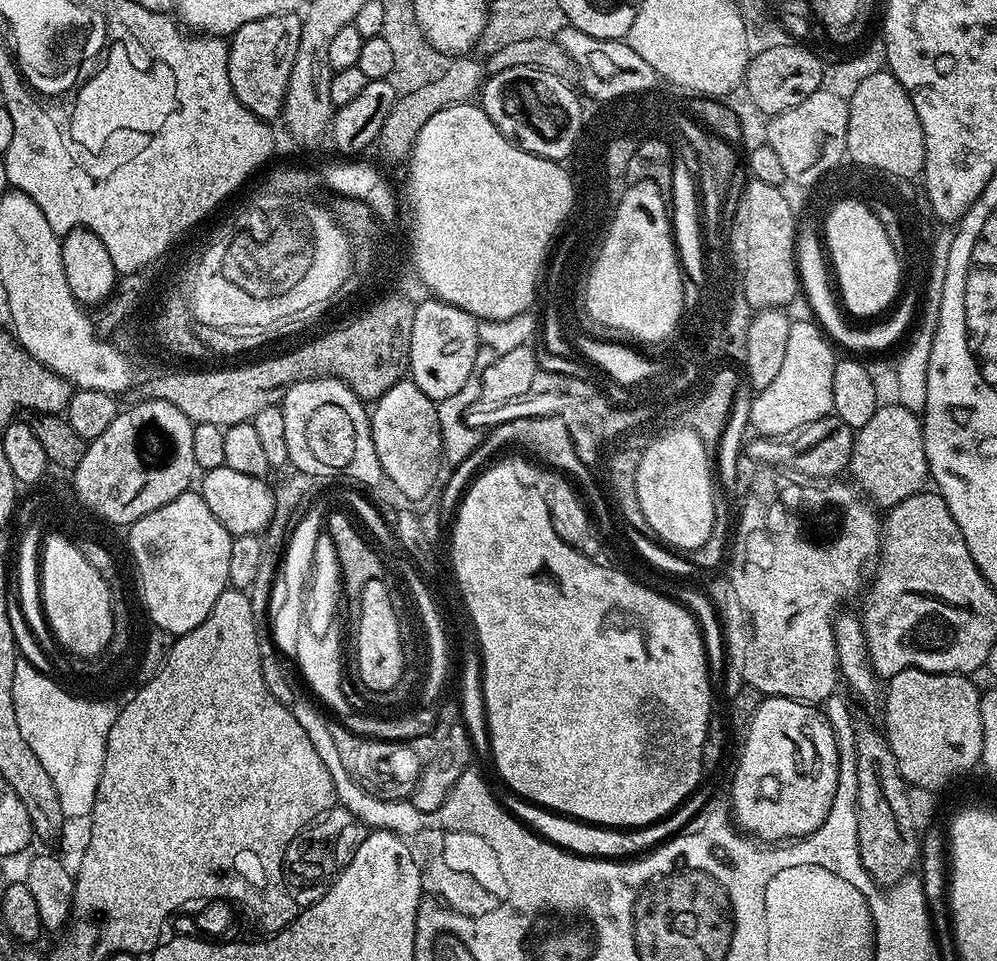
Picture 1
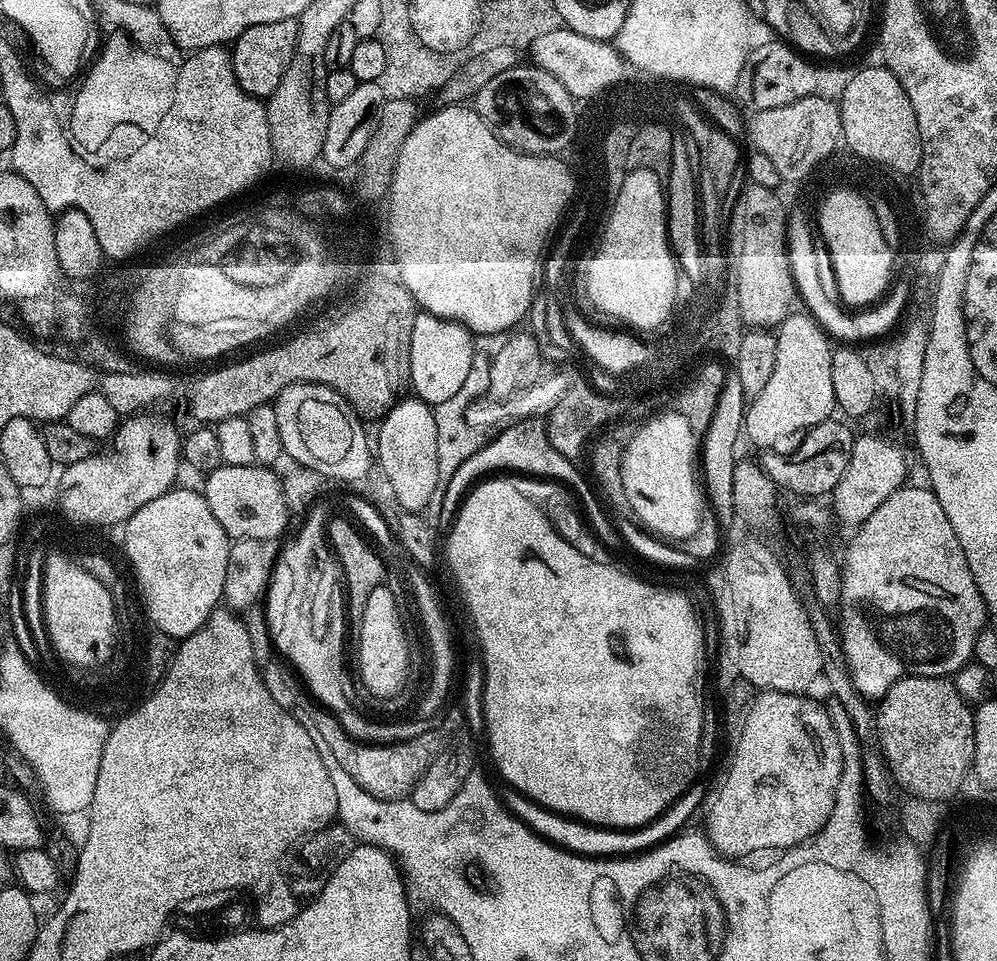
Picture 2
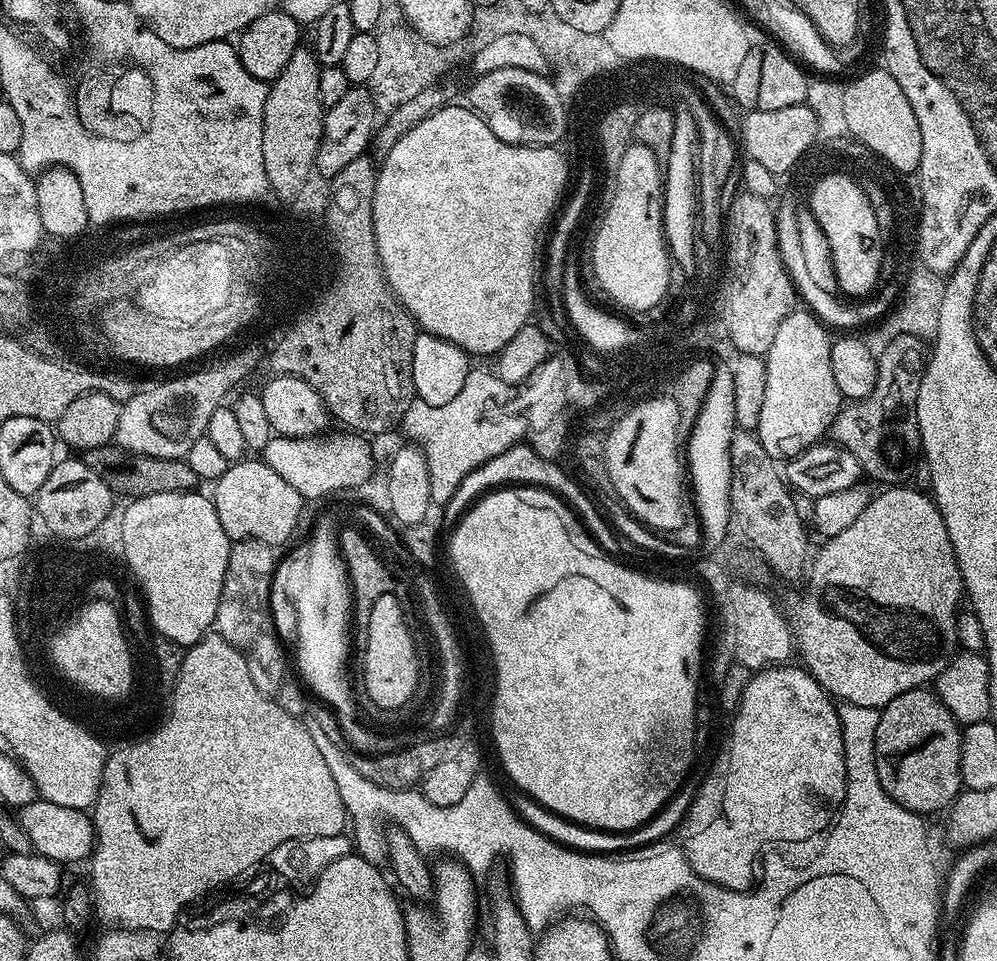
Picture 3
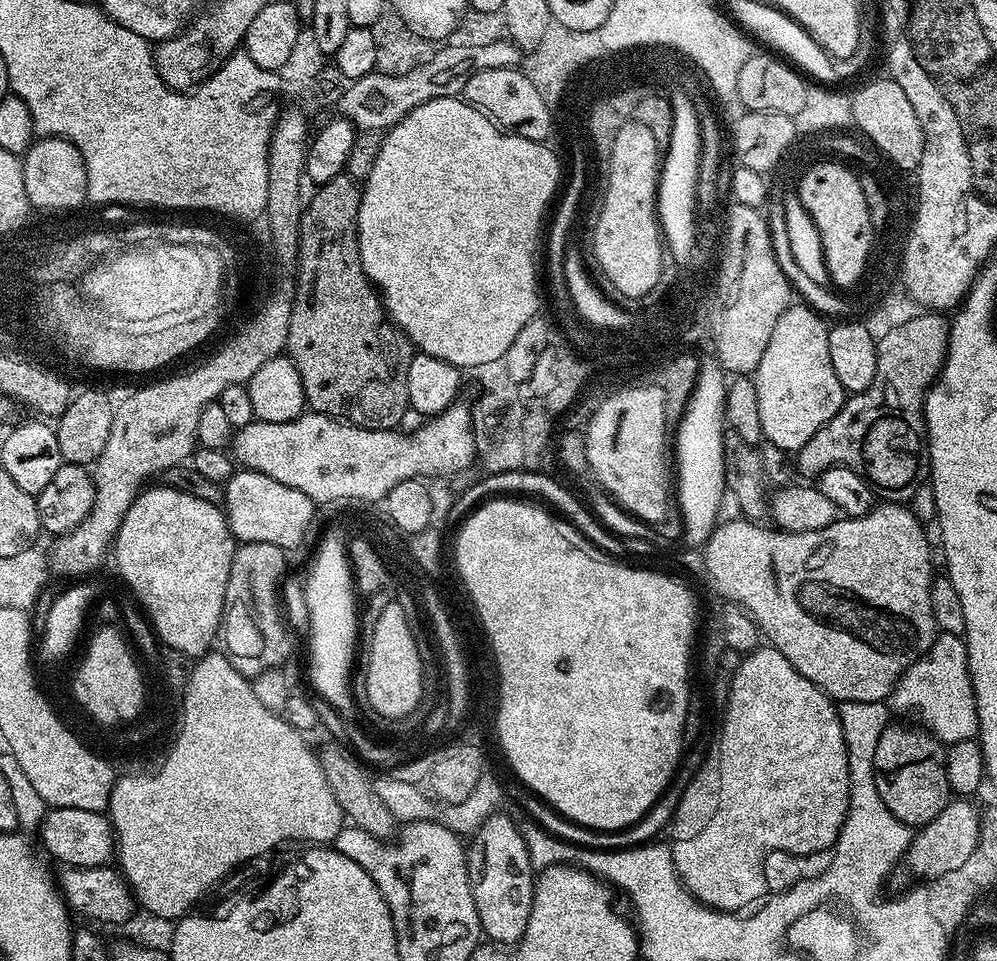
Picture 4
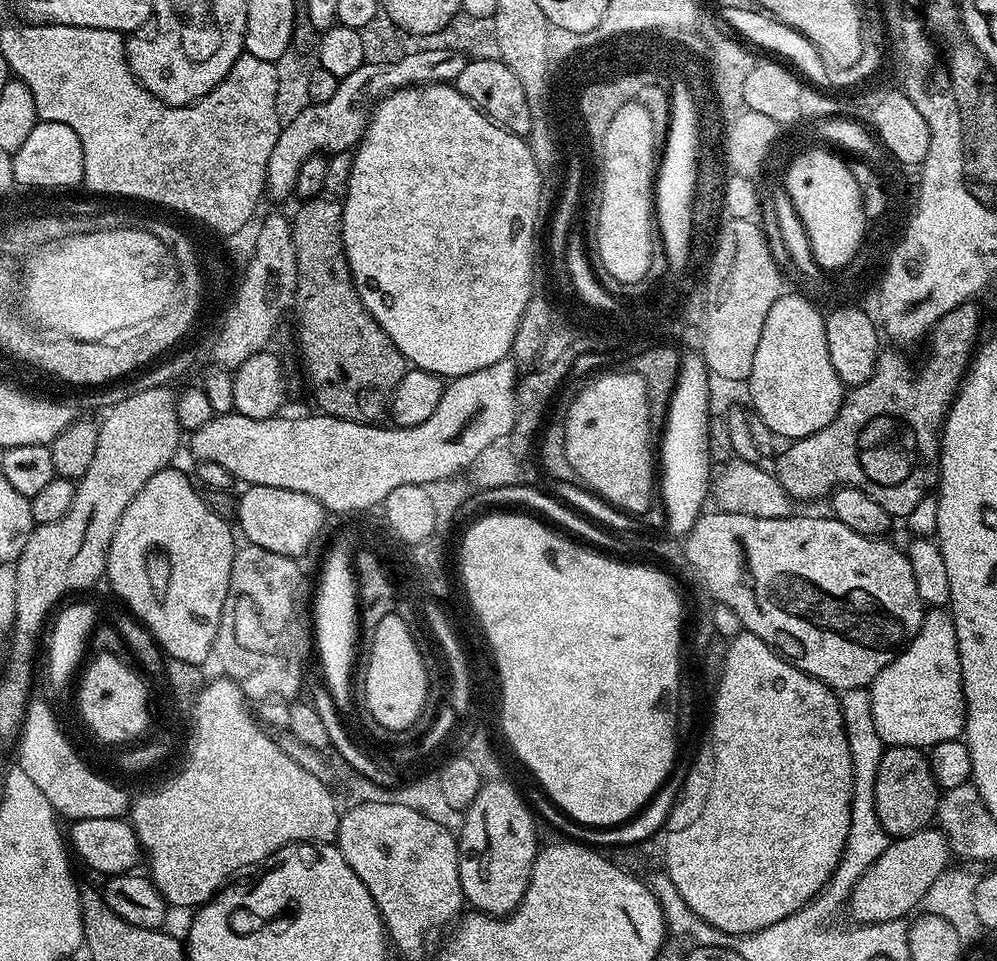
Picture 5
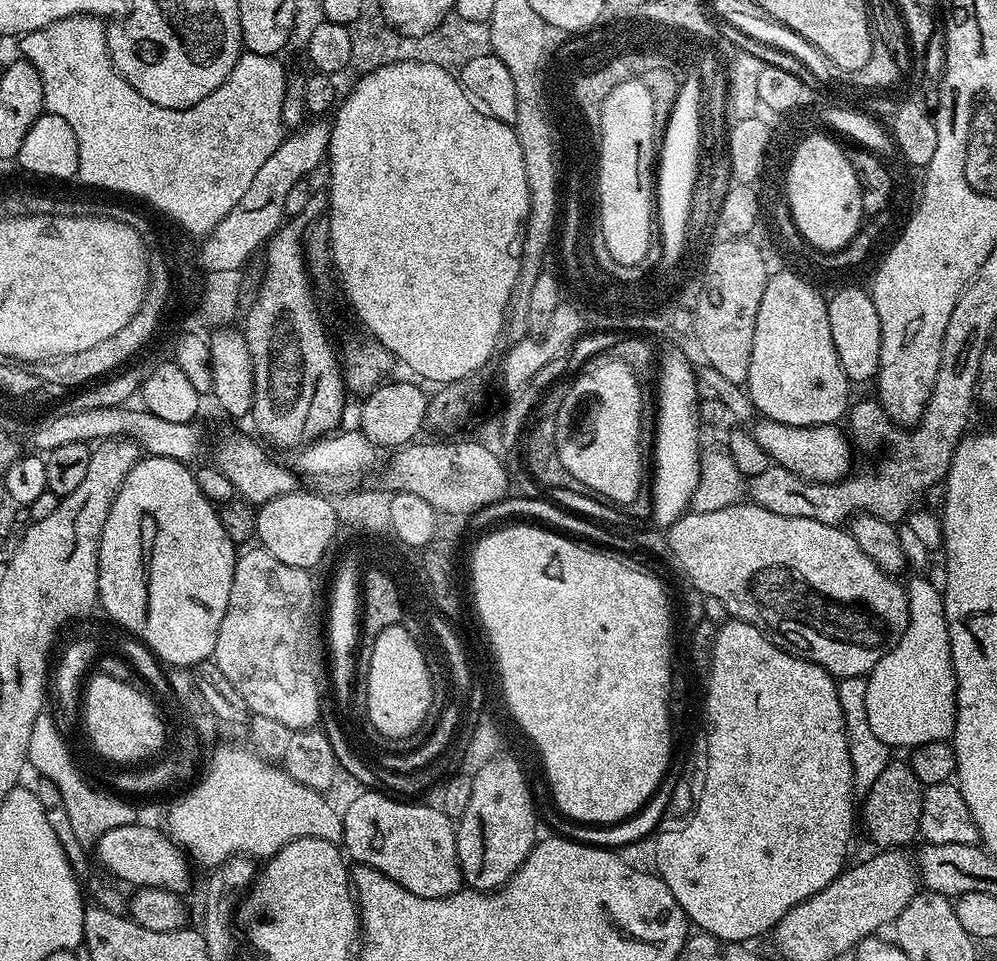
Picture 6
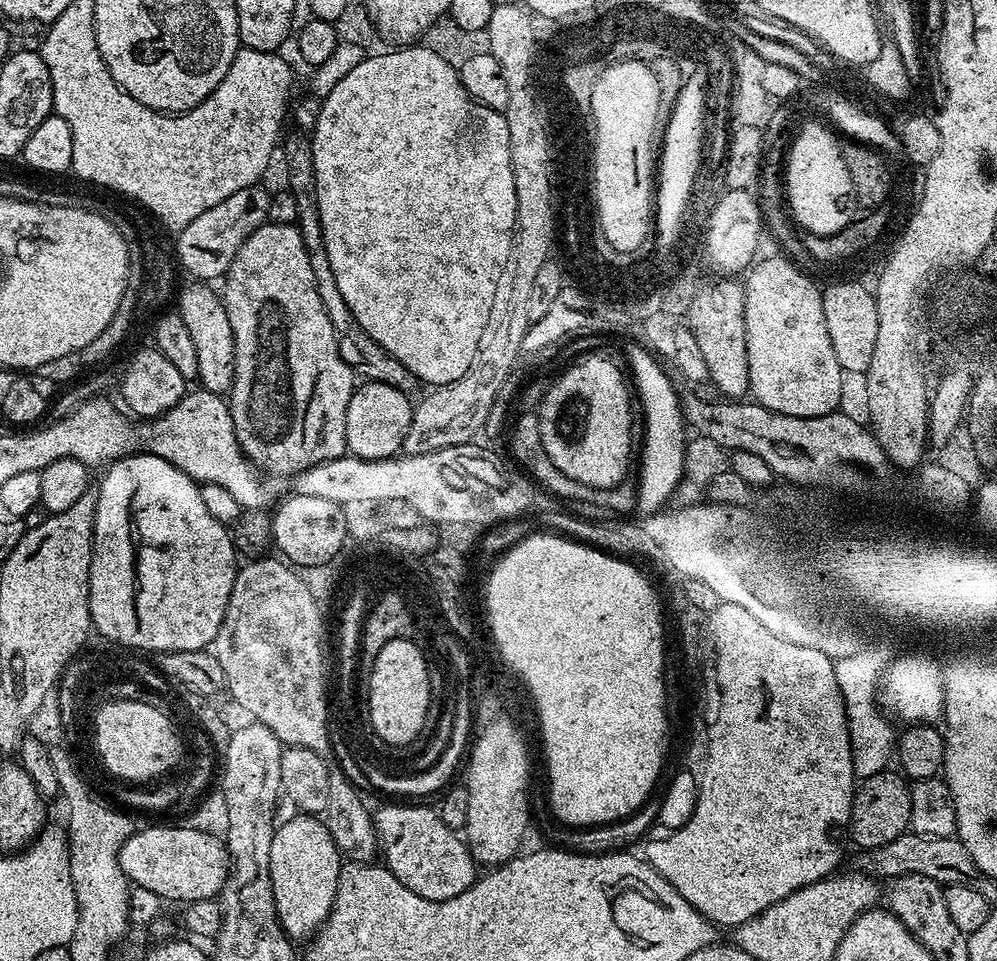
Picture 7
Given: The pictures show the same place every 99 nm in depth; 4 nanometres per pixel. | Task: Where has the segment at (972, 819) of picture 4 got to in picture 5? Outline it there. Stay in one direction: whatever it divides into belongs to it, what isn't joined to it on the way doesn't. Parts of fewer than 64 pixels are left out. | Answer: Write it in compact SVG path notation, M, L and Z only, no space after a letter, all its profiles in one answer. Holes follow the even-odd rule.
M936 826L893 839L888 849L864 871L864 876L854 886L850 897L851 919L861 924L877 924L901 920L907 917L907 912L915 913L934 880L949 870L948 856L948 837Z

